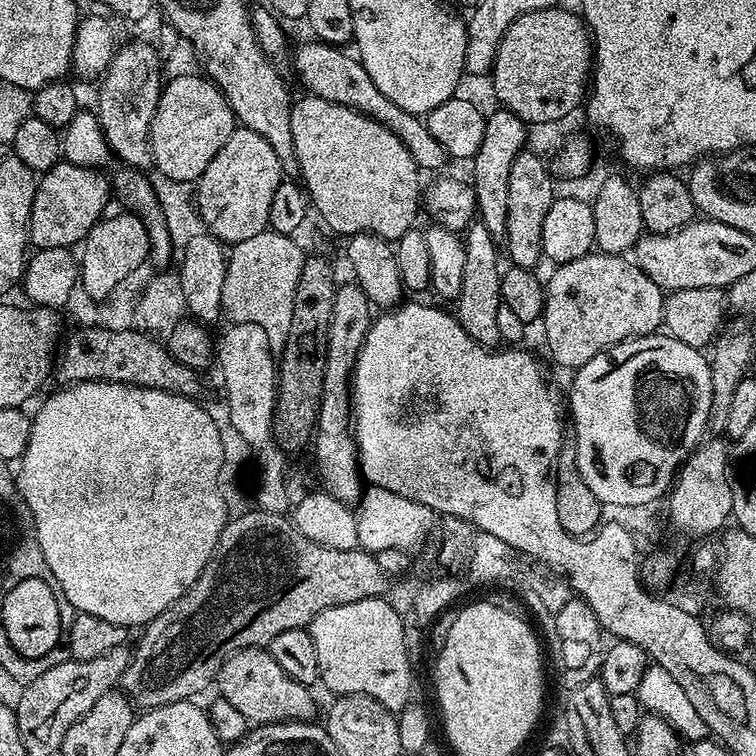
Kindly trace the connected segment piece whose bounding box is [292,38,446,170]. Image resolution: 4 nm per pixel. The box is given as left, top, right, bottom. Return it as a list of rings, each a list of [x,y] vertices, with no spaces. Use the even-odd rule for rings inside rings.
[[[308,38],[305,44],[296,48],[296,57],[292,64],[296,67],[296,76],[300,79],[303,91],[309,96],[317,96],[326,102],[341,104],[360,112],[363,116],[374,118],[382,126],[389,128],[394,134],[398,134],[400,141],[410,150],[417,168],[440,168],[446,161],[444,148],[438,142],[434,142],[434,134],[425,126],[423,119],[415,112],[402,110],[402,106],[394,106],[374,82],[370,82],[370,74],[360,65],[359,59],[351,51],[335,44],[326,44],[323,40]]]

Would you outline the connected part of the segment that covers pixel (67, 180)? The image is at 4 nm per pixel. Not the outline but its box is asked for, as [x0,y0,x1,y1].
[28,162,110,249]

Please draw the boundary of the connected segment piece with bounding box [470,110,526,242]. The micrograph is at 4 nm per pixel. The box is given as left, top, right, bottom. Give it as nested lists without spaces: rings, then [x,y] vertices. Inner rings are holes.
[[[499,111],[487,113],[486,134],[482,134],[482,146],[470,161],[470,180],[476,190],[478,220],[486,226],[486,230],[490,230],[492,239],[497,242],[503,241],[506,230],[506,206],[510,204],[510,166],[514,166],[514,158],[518,158],[518,154],[526,148],[524,121],[518,119],[513,112]]]

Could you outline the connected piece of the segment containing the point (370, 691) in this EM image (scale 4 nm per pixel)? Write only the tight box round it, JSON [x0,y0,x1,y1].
[308,597,412,712]

